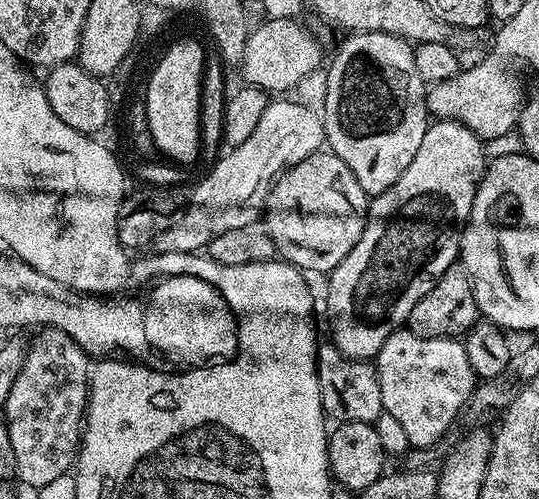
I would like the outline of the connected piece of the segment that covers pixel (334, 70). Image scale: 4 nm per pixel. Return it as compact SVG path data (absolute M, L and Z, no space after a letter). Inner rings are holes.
M353 33L346 37L349 38L338 47L325 77L324 144L328 152L351 167L351 175L359 179L365 193L376 195L387 191L407 171L407 163L415 159L415 151L419 151L419 143L427 135L431 124L425 98L427 83L419 75L414 46L405 38L390 33Z

